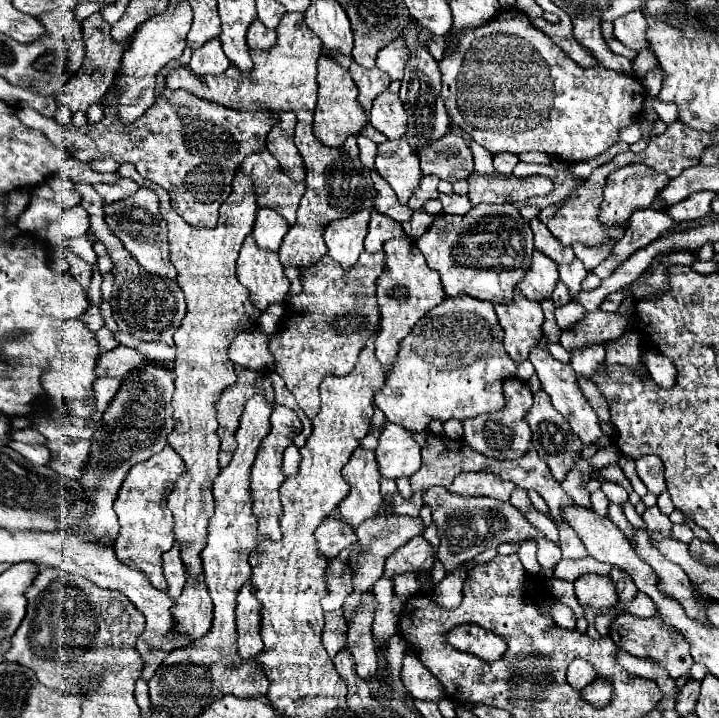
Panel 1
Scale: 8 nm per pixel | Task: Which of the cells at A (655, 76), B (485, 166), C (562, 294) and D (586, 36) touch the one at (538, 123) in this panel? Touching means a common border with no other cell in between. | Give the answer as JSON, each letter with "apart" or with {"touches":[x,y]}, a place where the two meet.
{"A":{"touches":[644,87]},"B":{"touches":[482,146]},"C":"apart","D":{"touches":[614,70]}}

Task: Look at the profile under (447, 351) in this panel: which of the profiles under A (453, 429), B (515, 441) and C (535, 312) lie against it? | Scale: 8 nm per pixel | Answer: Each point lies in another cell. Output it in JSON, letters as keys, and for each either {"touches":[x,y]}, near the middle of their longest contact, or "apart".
{"A":{"touches":[453,418]},"B":{"touches":[500,407]},"C":{"touches":[503,335]}}

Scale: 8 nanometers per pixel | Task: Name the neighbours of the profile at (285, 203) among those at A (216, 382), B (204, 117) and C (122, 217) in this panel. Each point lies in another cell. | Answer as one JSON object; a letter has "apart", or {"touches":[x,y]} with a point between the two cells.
{"A":{"touches":[252,184]},"B":{"touches":[248,155]},"C":"apart"}

